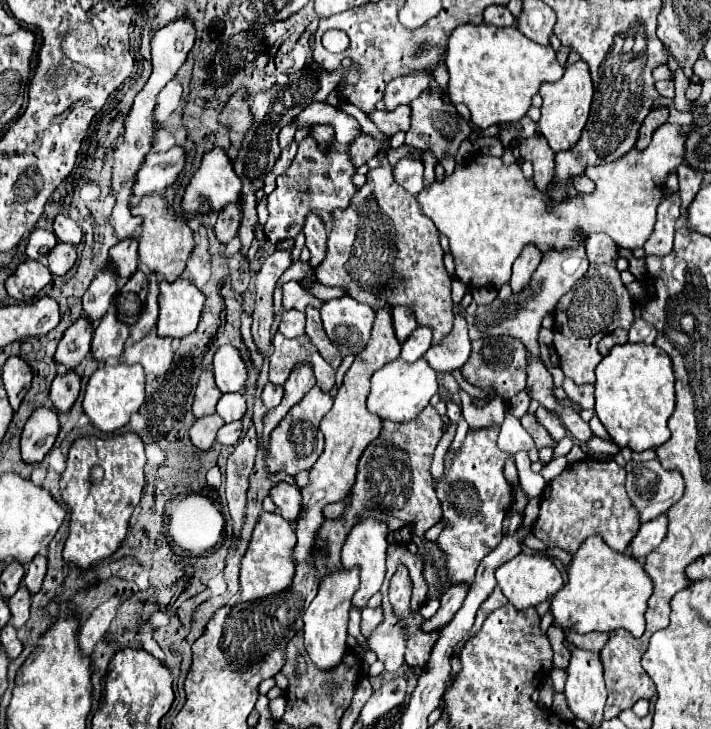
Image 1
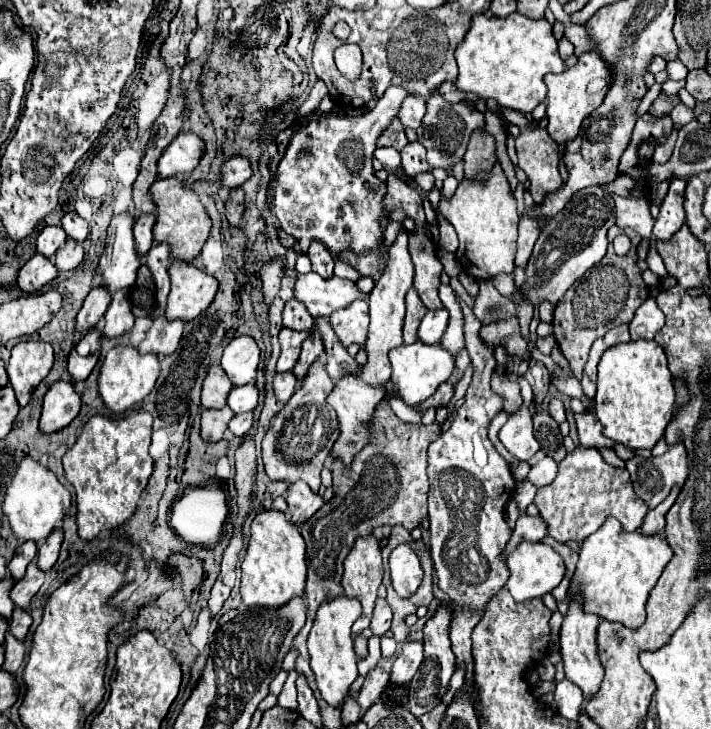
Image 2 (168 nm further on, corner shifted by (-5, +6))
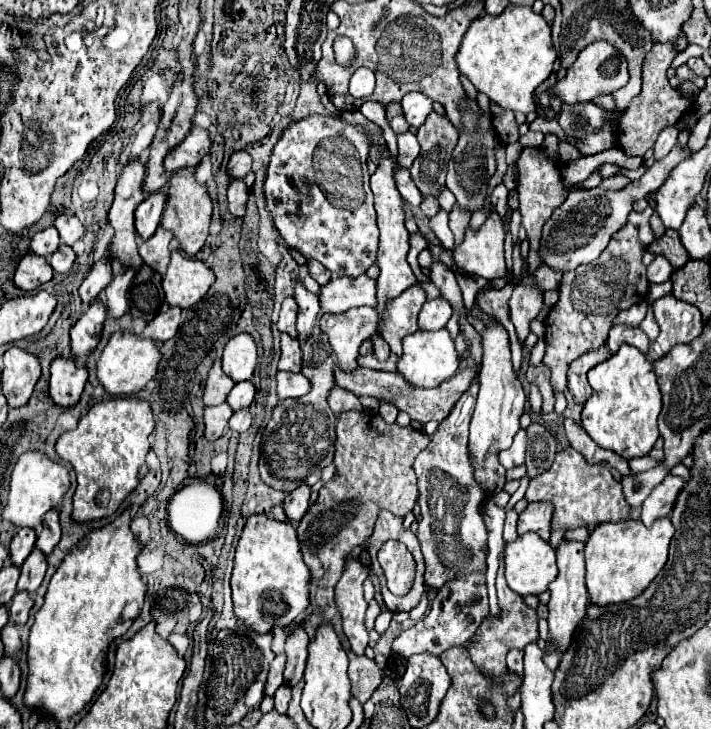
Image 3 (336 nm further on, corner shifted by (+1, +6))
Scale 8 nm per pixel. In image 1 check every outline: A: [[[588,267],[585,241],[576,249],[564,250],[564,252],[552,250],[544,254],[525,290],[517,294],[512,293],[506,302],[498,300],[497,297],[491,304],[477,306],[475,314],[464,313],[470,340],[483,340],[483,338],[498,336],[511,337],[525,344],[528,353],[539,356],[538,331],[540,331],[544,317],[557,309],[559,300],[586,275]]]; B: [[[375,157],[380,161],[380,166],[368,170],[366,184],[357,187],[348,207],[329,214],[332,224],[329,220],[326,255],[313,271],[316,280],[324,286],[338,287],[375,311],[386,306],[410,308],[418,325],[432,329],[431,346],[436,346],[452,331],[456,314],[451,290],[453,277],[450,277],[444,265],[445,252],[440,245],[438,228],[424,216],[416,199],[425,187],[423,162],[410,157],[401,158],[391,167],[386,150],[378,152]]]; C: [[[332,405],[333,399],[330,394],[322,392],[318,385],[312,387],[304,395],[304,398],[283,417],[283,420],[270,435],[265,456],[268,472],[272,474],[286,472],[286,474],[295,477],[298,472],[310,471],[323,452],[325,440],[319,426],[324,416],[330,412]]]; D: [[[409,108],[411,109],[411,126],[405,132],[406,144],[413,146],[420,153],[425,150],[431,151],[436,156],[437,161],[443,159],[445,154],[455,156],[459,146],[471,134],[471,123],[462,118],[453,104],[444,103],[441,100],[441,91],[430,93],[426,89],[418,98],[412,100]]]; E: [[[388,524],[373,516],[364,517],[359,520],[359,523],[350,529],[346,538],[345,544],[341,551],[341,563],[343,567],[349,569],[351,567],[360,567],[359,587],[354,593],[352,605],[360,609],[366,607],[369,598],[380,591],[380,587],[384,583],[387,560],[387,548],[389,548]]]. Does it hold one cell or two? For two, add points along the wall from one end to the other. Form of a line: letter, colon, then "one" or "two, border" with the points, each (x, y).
A: one
B: two, border (393, 167), (392, 177), (415, 197)
C: one
D: one
E: one

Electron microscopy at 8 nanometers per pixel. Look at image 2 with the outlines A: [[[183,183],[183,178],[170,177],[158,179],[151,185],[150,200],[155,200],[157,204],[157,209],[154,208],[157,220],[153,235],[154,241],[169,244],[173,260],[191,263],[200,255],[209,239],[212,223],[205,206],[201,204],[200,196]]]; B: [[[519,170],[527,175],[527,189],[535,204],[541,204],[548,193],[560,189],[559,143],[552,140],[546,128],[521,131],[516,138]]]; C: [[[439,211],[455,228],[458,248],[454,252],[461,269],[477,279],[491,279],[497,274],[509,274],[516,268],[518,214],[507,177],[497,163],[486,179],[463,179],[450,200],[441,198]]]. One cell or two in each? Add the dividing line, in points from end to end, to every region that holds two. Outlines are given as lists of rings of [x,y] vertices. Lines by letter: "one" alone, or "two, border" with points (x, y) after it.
A: one
B: one
C: one

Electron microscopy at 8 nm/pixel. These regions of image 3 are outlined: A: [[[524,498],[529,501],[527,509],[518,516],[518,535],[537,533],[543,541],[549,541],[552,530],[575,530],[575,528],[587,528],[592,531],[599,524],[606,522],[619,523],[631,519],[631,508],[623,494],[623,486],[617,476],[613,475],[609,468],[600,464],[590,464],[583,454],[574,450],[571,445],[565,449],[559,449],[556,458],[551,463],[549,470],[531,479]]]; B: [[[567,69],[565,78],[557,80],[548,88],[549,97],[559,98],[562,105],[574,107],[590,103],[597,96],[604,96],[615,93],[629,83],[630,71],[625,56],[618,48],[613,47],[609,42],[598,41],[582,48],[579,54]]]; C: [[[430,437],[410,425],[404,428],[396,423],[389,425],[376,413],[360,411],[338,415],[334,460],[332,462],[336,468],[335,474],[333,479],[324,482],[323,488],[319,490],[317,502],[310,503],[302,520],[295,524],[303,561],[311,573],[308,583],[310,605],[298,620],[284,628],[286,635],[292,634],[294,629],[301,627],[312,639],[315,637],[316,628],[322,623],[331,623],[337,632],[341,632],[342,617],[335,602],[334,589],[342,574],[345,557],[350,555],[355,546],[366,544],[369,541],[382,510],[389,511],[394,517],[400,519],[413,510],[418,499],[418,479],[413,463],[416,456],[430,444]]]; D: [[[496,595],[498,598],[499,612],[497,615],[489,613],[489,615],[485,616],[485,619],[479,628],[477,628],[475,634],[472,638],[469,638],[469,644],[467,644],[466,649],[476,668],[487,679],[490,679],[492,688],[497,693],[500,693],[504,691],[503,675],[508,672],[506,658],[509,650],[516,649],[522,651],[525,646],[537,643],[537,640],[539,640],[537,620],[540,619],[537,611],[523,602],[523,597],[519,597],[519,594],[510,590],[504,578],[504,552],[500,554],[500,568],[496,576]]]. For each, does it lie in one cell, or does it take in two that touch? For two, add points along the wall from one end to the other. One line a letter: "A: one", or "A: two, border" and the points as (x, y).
A: two, border (530, 503), (532, 501), (547, 501), (551, 505), (549, 525), (552, 529)
B: one
C: one
D: one

